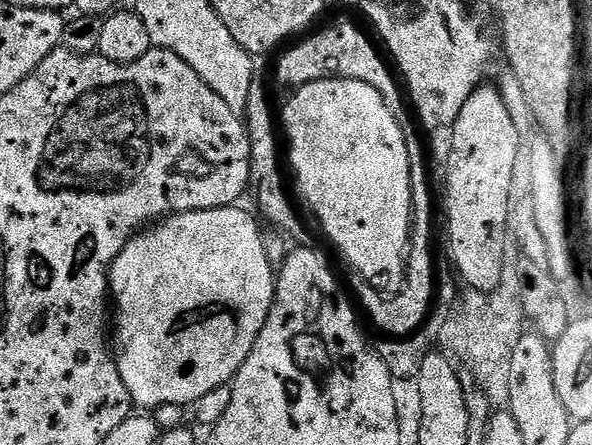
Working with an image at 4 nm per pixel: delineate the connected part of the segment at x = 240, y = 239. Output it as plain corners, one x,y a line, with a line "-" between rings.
226,205
220,209
202,209
192,213
177,213
144,228
132,237
131,242
123,248
121,255
111,264
109,293
113,298
113,337
119,340
117,364
121,371
121,379
125,379
125,387
129,387
132,402
140,410
154,411
165,403
177,403
184,407
194,406
201,395
222,385
230,385
235,380
237,371
245,359
249,359
249,351
253,351
253,343
257,343
257,335
261,335
261,327
265,327
265,319
269,319
269,311
275,298
276,270
269,263
263,246
263,229
245,210
235,205

